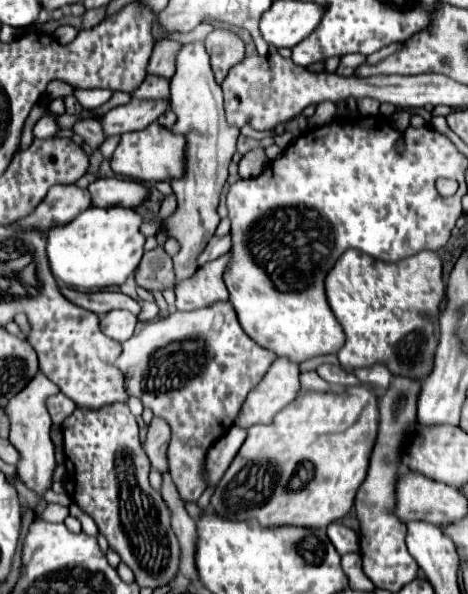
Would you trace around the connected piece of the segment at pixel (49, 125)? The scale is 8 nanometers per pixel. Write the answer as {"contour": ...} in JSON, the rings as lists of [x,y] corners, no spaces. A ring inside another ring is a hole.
{"contour":[[[45,115],[43,119],[37,121],[33,133],[35,133],[35,137],[39,137],[39,139],[53,139],[53,137],[59,133],[59,123],[57,123],[57,119],[53,119],[51,115]]]}

